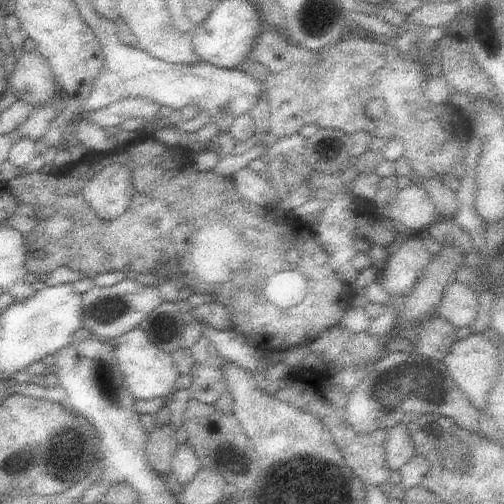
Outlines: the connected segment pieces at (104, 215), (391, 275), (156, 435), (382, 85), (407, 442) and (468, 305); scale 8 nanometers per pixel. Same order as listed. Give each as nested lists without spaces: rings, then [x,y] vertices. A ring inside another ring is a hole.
[[[110,164],[87,181],[83,200],[103,220],[113,220],[125,212],[133,196],[131,171],[122,164]]]
[[[407,233],[399,248],[379,268],[382,287],[391,298],[399,294],[405,299],[431,259],[432,255],[421,244],[419,235]]]
[[[173,423],[159,424],[153,426],[153,432],[146,434],[146,458],[151,464],[151,468],[165,478],[165,474],[170,472],[171,458],[175,454],[176,440],[175,427]]]
[[[281,26],[275,30],[262,30],[257,37],[251,52],[248,54],[247,62],[250,65],[260,67],[260,75],[264,78],[264,91],[269,107],[268,132],[276,139],[299,133],[300,128],[310,123],[317,129],[339,129],[346,135],[352,135],[358,130],[369,132],[374,137],[380,137],[389,141],[399,140],[402,144],[402,154],[405,162],[409,164],[413,175],[421,178],[428,178],[432,181],[438,180],[442,174],[452,176],[458,183],[465,174],[463,159],[465,158],[468,141],[465,136],[457,136],[457,128],[453,126],[451,114],[453,110],[447,108],[448,103],[443,106],[435,106],[427,102],[423,96],[423,86],[427,75],[425,74],[425,60],[418,51],[411,49],[407,56],[397,52],[393,43],[377,42],[367,38],[339,38],[334,43],[325,45],[319,52],[305,54],[305,62],[315,60],[317,63],[293,66],[293,45],[294,42],[283,32]],[[375,98],[383,100],[383,114],[371,120],[365,115],[365,104]]]
[[[402,422],[395,423],[387,434],[385,444],[385,462],[389,470],[401,468],[415,454],[415,444],[409,430]]]
[[[453,281],[443,290],[436,312],[455,329],[462,326],[470,327],[476,320],[479,300],[470,286]]]

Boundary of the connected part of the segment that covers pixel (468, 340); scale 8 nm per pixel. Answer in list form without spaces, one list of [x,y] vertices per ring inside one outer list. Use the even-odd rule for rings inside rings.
[[[471,333],[455,342],[451,346],[449,354],[446,354],[441,360],[449,376],[455,381],[461,392],[469,397],[469,402],[478,411],[487,408],[487,396],[489,396],[499,372],[499,350],[495,348],[493,342],[483,333]]]

